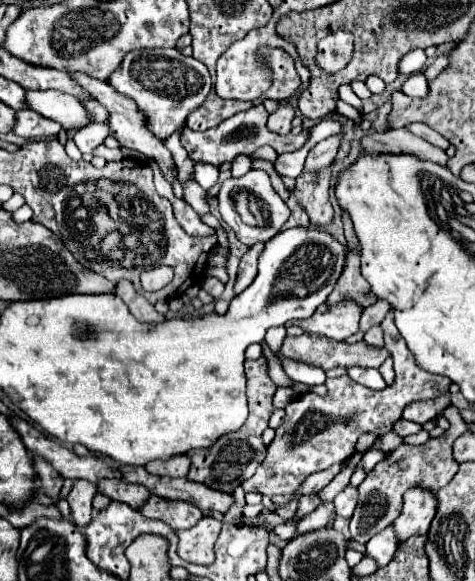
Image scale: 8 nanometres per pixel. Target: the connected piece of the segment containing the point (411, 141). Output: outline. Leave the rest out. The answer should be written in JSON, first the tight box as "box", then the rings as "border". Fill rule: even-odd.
{"box":[363,128,449,166],"border":[[[405,128],[367,134],[367,138],[363,138],[363,150],[367,154],[383,154],[383,152],[413,154],[421,160],[429,160],[429,162],[435,162],[441,166],[447,166],[447,160],[449,160],[445,150],[425,142],[423,138],[411,134]]]}

